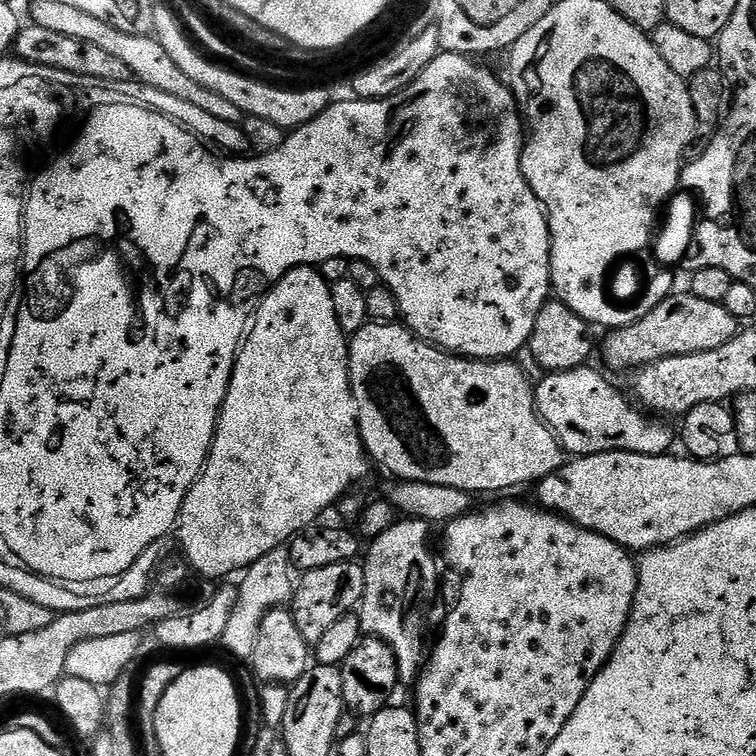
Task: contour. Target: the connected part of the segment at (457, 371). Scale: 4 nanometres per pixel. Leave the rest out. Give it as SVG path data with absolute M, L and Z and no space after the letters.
M369 322L362 330L358 330L350 338L348 345L348 369L354 402L358 410L360 423L359 443L385 468L388 472L400 476L401 481L418 484L437 484L438 486L454 486L463 492L479 494L479 492L504 492L507 488L516 488L519 484L535 485L542 478L557 472L566 462L566 453L561 448L558 438L548 425L545 424L540 413L536 410L536 394L534 384L528 380L519 365L511 359L503 360L474 360L455 355L437 348L435 344L421 340L411 328L403 323L377 324Z

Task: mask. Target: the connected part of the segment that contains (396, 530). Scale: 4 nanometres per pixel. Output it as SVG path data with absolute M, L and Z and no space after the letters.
M401 519L386 534L367 545L364 565L364 593L358 605L360 627L394 650L401 681L415 681L426 663L424 611L436 596L440 572L428 545L430 525L424 520Z

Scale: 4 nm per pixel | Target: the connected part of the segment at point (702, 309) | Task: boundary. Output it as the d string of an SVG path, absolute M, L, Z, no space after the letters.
M688 290L679 292L658 302L658 306L638 318L638 322L611 329L605 335L608 337L604 340L604 360L614 371L627 373L662 358L718 350L718 346L726 346L726 342L735 338L738 321L724 303L706 302Z

